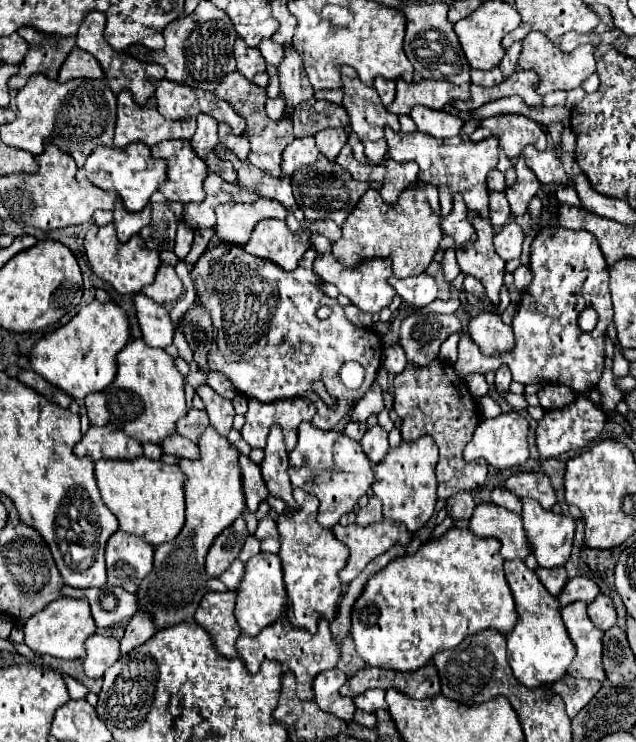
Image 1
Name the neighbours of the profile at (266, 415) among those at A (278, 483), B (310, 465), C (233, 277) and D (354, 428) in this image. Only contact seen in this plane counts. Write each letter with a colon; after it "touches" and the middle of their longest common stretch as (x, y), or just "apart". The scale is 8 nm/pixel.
A: touches (282, 433)
B: touches (297, 433)
C: touches (290, 398)
D: apart

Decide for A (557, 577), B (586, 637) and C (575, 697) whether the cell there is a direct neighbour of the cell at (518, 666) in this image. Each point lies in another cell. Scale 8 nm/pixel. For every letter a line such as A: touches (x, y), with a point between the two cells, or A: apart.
A: touches (544, 585)
B: touches (568, 637)
C: touches (558, 679)

